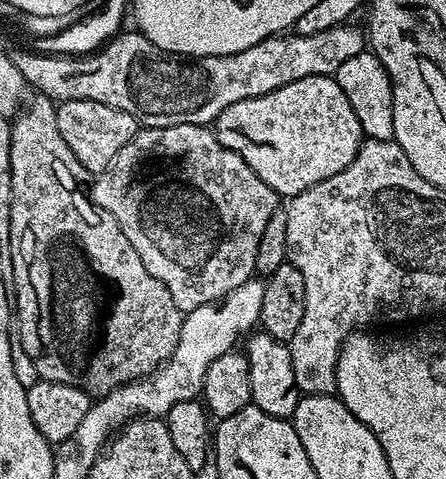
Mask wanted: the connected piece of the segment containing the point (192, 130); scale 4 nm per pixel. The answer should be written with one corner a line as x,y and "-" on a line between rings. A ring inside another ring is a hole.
178,124
164,128
140,127
129,143
121,146
117,158
113,158
110,166
98,173
94,180
95,185
89,188
91,199
97,206
101,206
106,212
113,214
113,218
121,226
125,238
129,238
133,250
137,250
137,254
141,254
141,262
145,262
145,270
149,270
149,274
153,274
153,278
160,280
165,286
165,290
169,290
169,294
180,312
186,314
206,304
222,301
246,280
252,279
257,258
257,242
261,242
261,233
264,232
265,226
269,226
269,218
277,210
277,204
275,204
277,193
269,186
265,186
265,182
261,182
261,178
257,178
257,174
253,174
253,170
245,162
245,158
241,158
233,150
221,146
221,142
210,127
201,124

